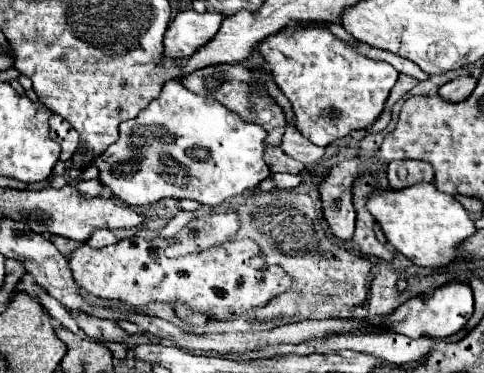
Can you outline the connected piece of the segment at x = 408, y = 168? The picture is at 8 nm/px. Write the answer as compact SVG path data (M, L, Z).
M393 161L387 167L391 189L405 189L421 181L433 181L433 169L425 161Z

